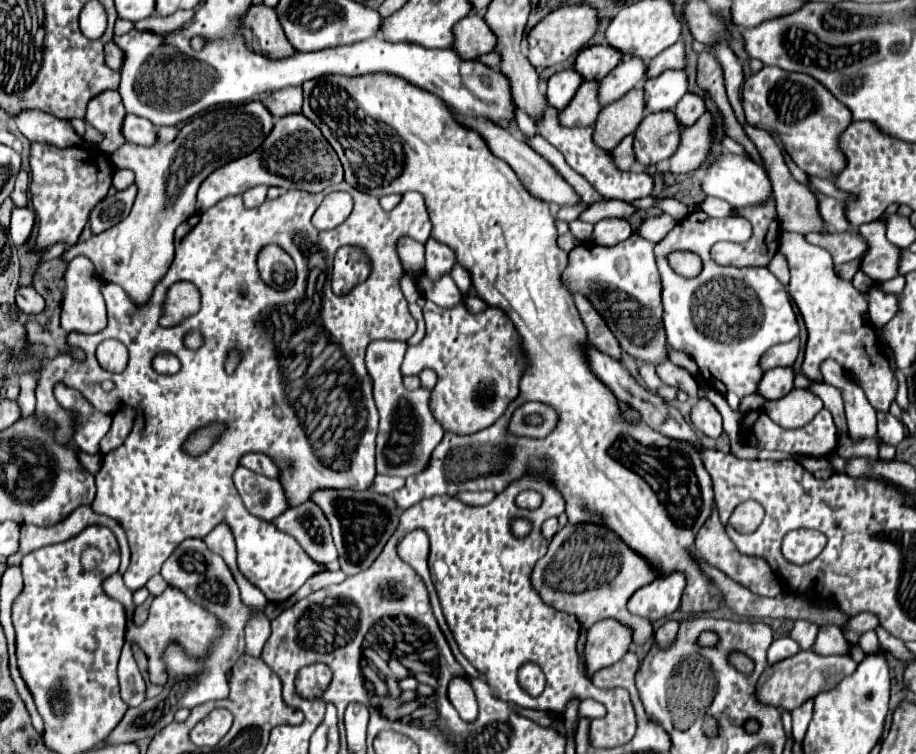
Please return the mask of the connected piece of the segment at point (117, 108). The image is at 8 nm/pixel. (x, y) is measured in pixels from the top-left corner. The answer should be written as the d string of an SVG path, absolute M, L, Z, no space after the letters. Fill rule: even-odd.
M103 91L99 93L99 97L93 97L89 101L85 123L93 125L97 131L105 135L103 147L99 147L105 153L113 153L119 145L125 143L119 131L123 117L125 117L125 109L117 91Z

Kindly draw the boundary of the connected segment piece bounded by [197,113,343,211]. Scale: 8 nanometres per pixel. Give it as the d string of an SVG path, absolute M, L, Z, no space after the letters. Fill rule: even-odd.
M293 113L291 117L275 119L271 135L263 141L263 145L257 151L215 169L199 187L197 209L205 211L213 207L217 201L229 195L243 195L247 189L257 185L281 187L285 191L299 189L307 193L319 193L325 187L341 181L343 181L343 167L329 141L313 125L313 121L309 121L301 113Z

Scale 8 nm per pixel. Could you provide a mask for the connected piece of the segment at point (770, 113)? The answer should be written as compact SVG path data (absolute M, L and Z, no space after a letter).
M763 67L743 83L743 109L749 125L777 131L799 169L819 179L835 179L847 165L839 149L843 129L851 125L851 111L837 101L825 85L805 73L791 73L779 67Z

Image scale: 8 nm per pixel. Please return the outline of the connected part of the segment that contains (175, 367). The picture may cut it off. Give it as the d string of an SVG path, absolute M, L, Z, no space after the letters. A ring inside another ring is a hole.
M157 355L153 359L153 368L158 373L163 373L163 375L175 375L175 373L179 373L181 363L173 355Z

